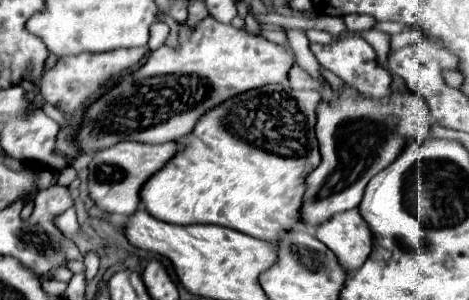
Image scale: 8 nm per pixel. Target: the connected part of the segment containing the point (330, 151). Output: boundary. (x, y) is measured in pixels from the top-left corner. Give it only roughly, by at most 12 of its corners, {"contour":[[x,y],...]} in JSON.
{"contour":[[419,94],[321,102],[321,164],[301,224],[361,204],[367,182],[429,136]]}

